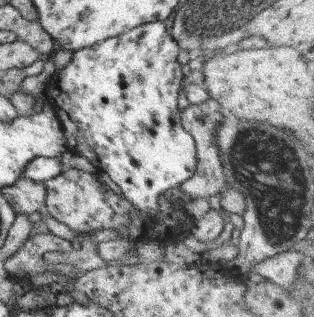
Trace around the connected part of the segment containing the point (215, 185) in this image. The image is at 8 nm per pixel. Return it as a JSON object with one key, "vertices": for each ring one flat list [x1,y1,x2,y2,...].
{"vertices":[[209,97,206,103,200,103,200,105,188,105,184,111,181,112,181,124,182,127,194,138,197,149,197,168,194,175,187,179,184,183,181,183,180,189,193,199,202,199,202,197,212,197,216,193,223,191,226,186,226,173,222,169,222,163,220,163,220,155,218,155,218,145,216,145,216,127,222,123,224,114,220,103,216,99]]}

